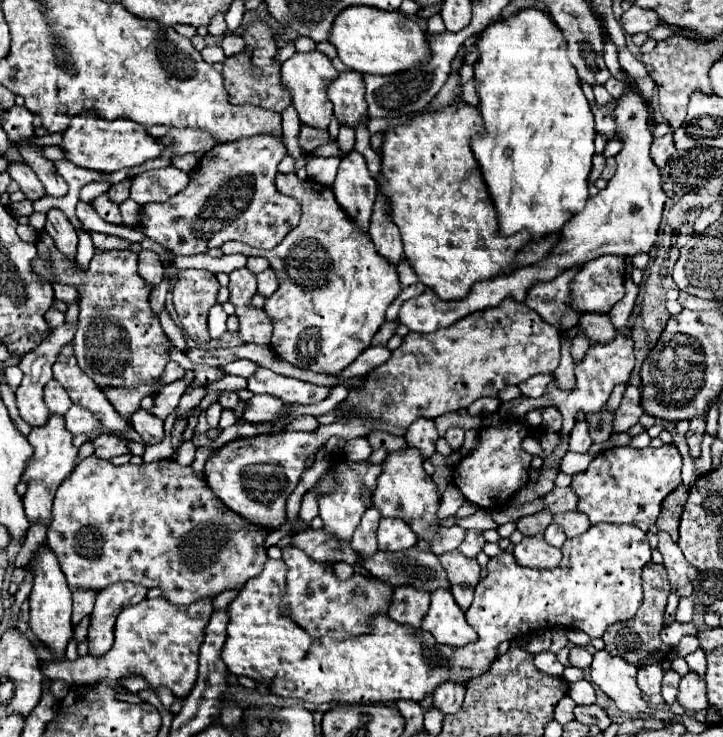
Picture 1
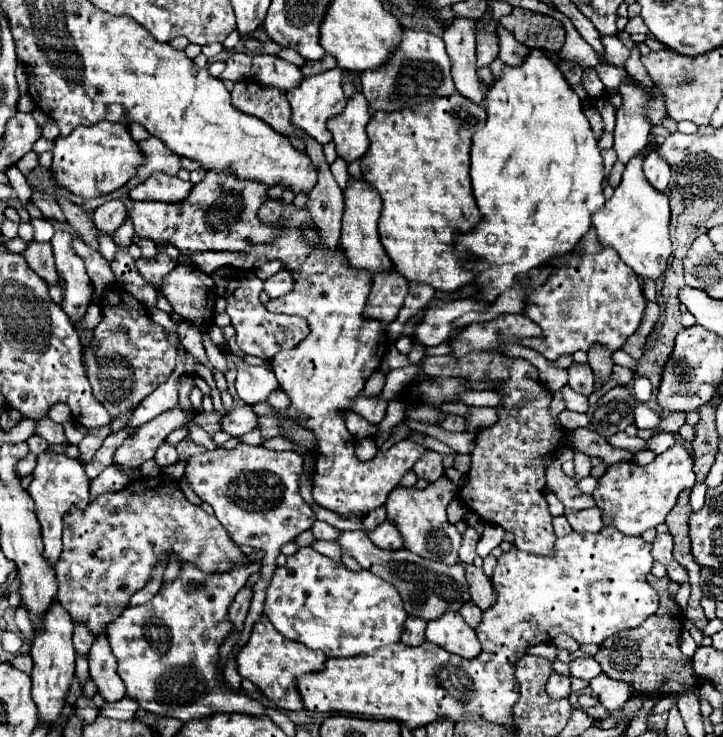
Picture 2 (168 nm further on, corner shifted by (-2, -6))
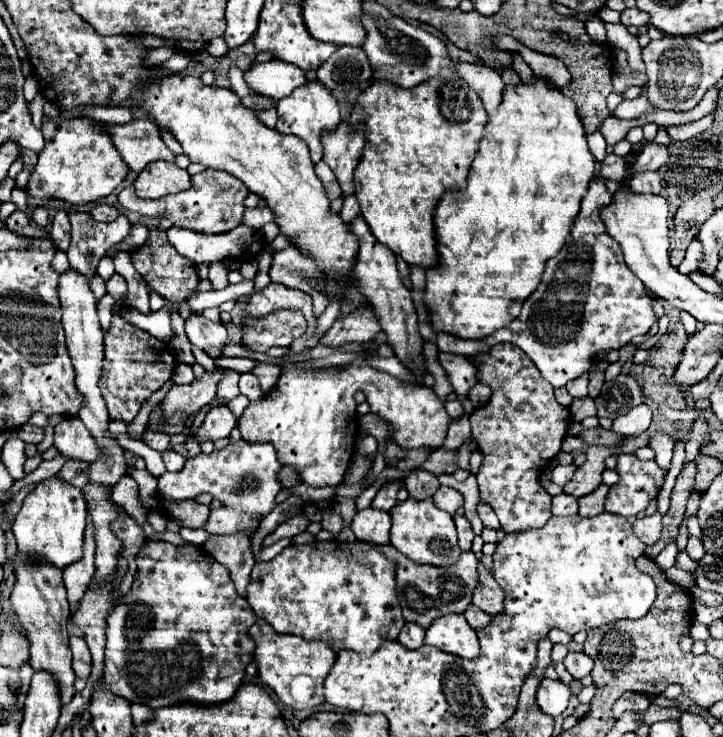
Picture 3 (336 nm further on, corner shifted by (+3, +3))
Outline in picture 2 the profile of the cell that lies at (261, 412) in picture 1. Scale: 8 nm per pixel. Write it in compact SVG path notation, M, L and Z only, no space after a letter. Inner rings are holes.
M249 406L227 410L227 414L221 418L221 432L229 436L241 436L245 432L251 432L255 426L257 414Z

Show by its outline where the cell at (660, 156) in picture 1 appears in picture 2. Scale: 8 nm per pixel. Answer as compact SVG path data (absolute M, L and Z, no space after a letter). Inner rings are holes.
M651 150L647 156L645 156L645 162L643 162L643 174L647 178L647 182L659 190L659 192L665 192L667 184L669 184L669 176L671 176L671 168L667 166L665 160L659 158L659 154L655 150Z

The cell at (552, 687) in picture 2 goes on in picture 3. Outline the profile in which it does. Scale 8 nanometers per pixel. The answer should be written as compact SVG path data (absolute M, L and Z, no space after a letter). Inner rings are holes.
M542 679L540 687L538 687L536 701L538 701L538 707L544 713L556 717L568 707L570 695L572 695L570 689L562 681L558 681L558 679Z

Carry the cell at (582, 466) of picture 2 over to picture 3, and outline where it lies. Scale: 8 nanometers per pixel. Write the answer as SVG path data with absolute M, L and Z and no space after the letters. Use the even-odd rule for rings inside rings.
M572 463L572 465L556 465L554 471L552 471L552 481L562 487L564 483L568 483L574 477L576 469L578 469L576 463Z

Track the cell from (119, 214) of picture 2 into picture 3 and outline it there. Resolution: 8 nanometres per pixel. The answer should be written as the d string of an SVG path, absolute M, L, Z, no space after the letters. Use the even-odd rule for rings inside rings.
M100 203L100 205L96 205L96 207L92 209L90 215L92 215L96 221L106 221L106 223L110 223L110 221L114 221L114 219L118 217L118 209L112 207L112 205Z

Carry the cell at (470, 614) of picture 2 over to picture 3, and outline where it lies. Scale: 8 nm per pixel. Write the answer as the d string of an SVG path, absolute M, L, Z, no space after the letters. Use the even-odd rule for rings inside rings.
M470 603L468 609L464 611L464 617L466 617L466 621L470 623L472 629L480 629L480 627L488 625L488 621L490 621L490 615L484 613L482 609L476 609L476 605L472 605L472 603Z

